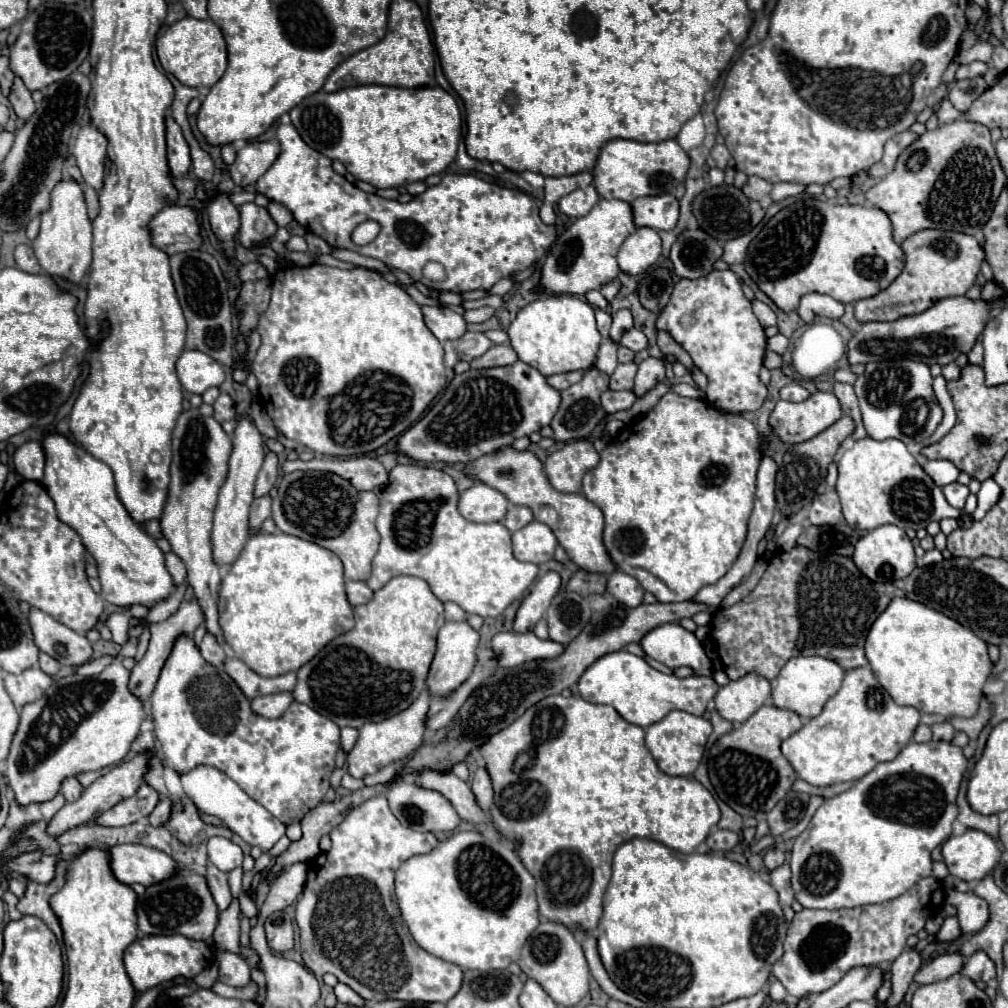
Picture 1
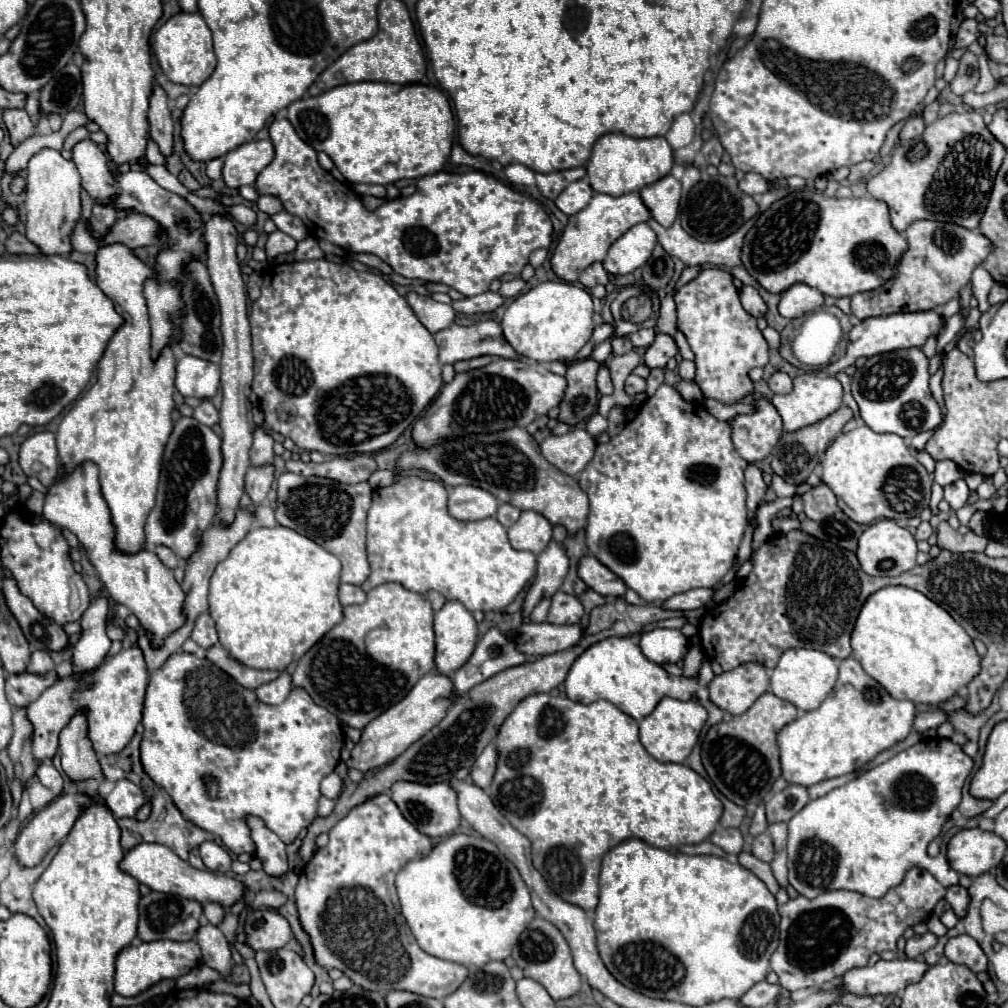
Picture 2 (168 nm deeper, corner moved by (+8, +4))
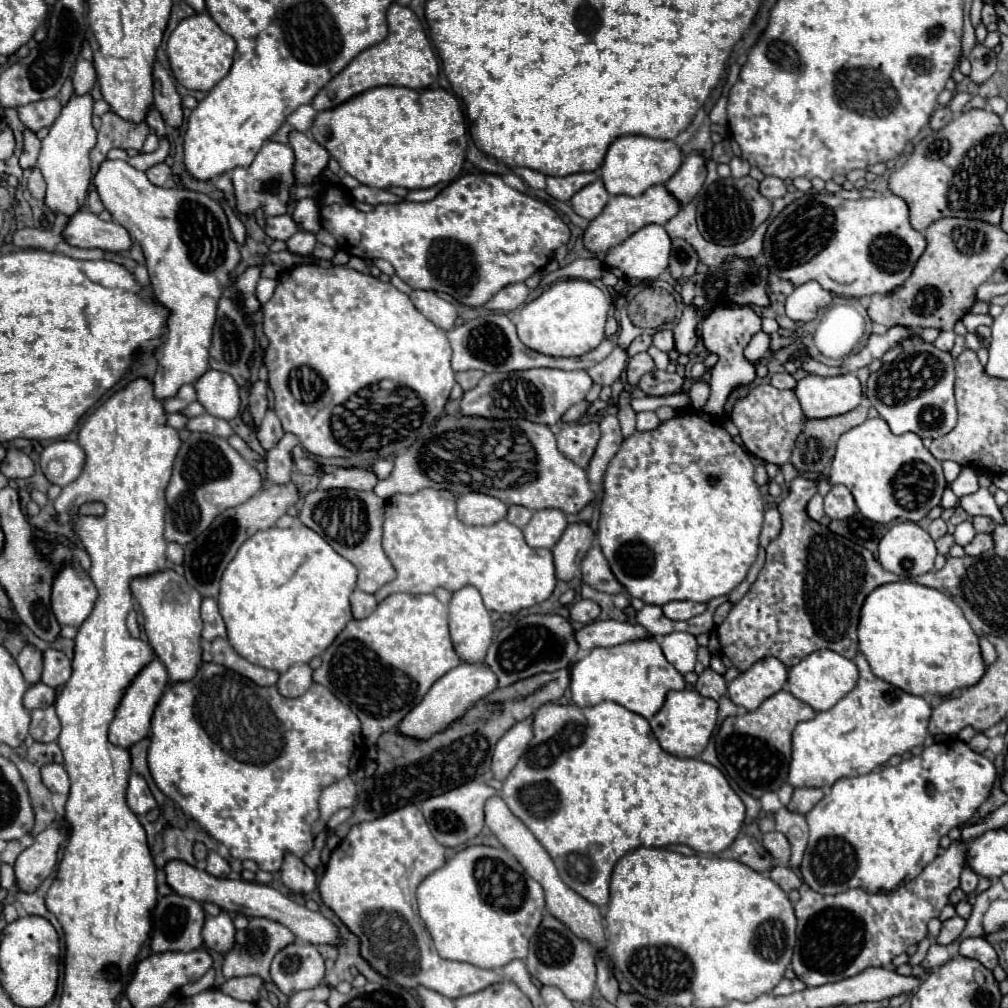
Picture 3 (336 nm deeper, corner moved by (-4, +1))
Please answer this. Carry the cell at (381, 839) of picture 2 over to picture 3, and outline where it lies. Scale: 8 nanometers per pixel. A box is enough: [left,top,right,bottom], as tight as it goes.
[318,803,502,999]

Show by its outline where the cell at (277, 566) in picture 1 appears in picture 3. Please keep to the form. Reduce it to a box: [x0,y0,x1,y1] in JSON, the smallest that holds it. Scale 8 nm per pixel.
[218,525,358,673]

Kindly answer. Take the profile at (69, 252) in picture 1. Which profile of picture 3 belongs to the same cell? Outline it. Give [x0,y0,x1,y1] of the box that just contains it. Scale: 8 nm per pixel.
[36,95,96,217]

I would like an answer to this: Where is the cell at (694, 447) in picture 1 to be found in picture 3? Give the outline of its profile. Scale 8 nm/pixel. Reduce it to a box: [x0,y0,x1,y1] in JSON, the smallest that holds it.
[598,411,764,605]

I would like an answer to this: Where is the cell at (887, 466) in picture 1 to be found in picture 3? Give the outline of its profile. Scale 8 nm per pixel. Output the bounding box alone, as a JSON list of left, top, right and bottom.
[828,417,946,525]

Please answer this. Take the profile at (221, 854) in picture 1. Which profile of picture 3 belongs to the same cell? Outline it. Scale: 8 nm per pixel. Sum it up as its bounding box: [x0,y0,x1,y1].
[206,851,232,877]

